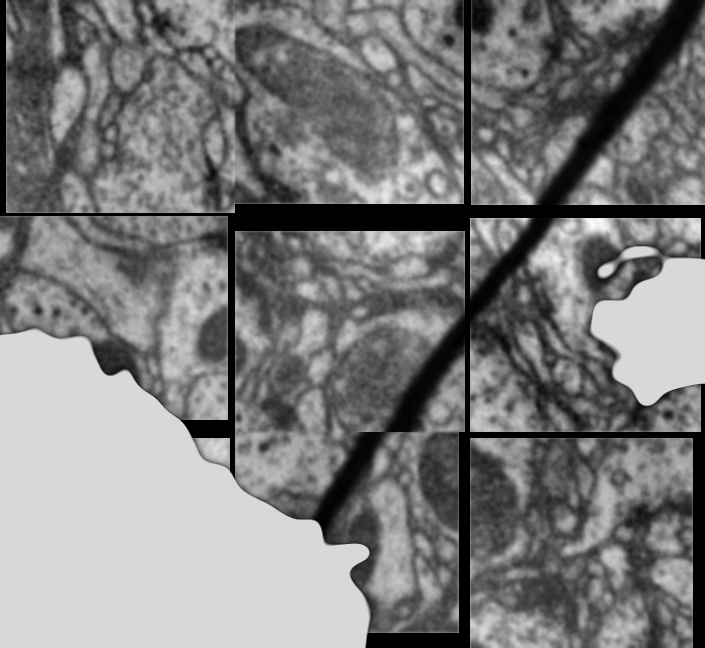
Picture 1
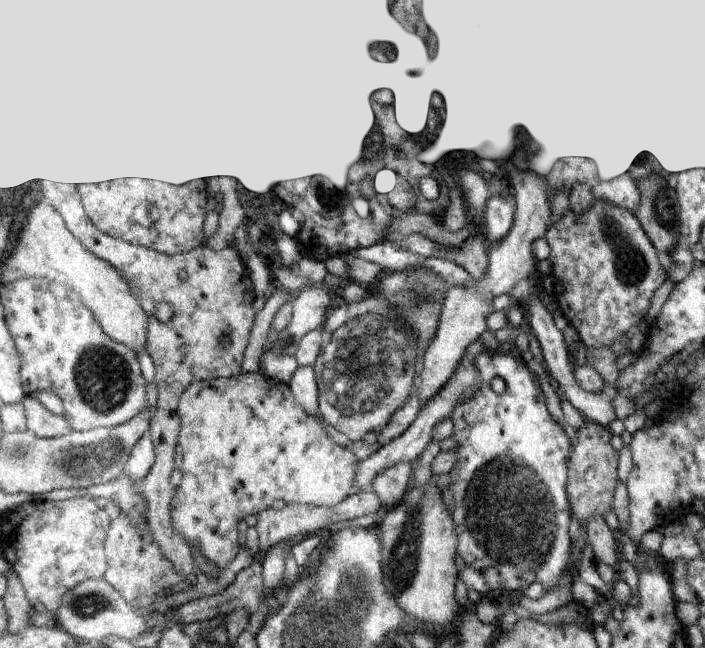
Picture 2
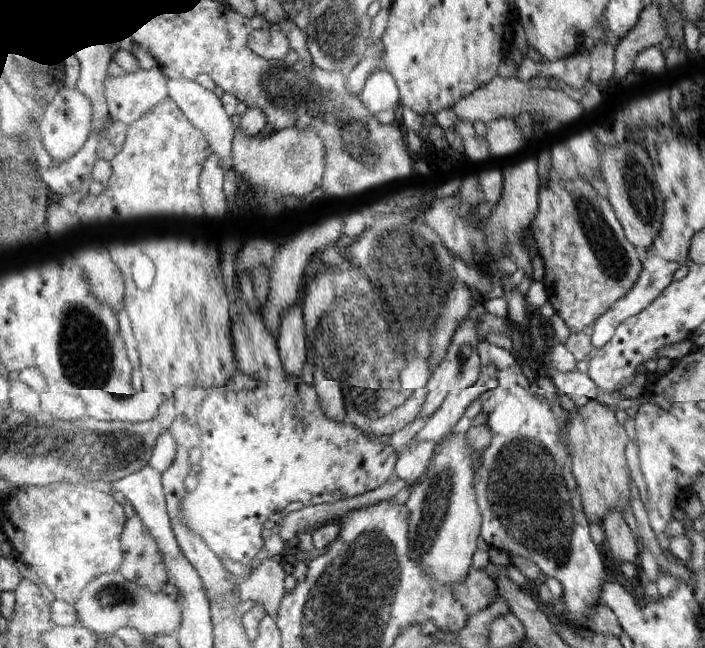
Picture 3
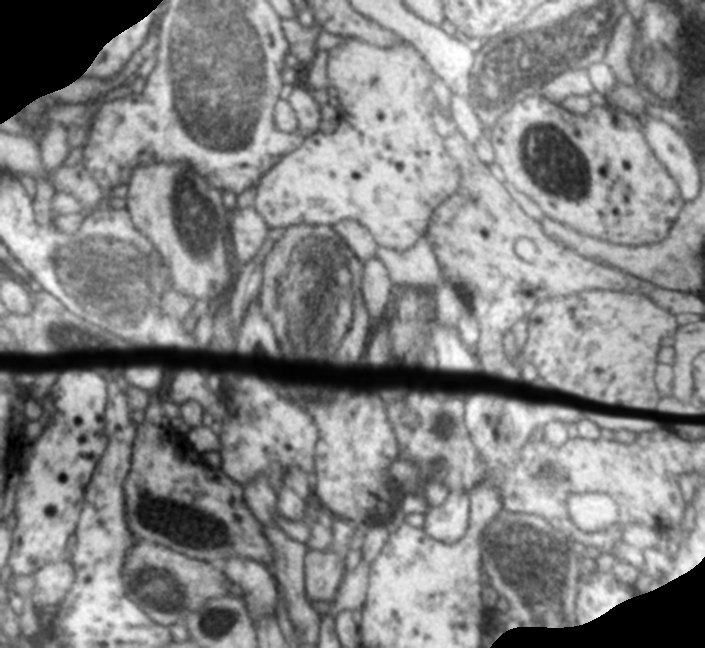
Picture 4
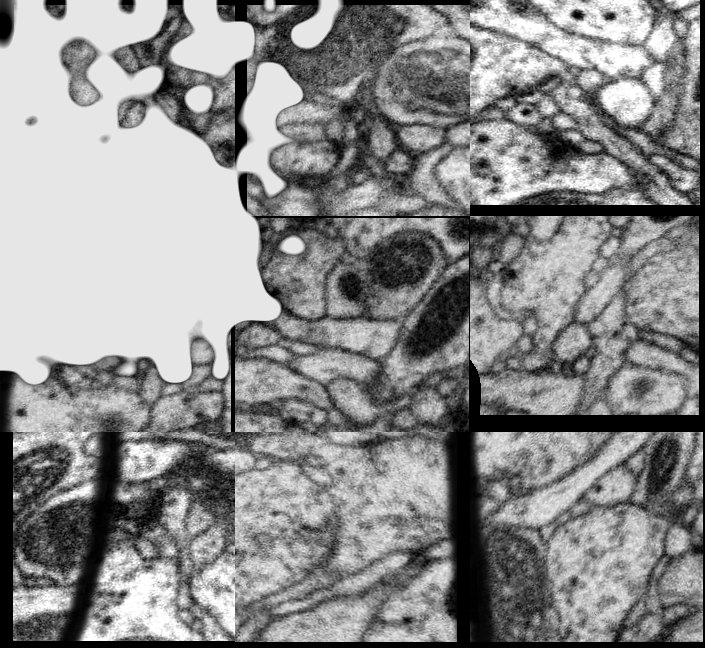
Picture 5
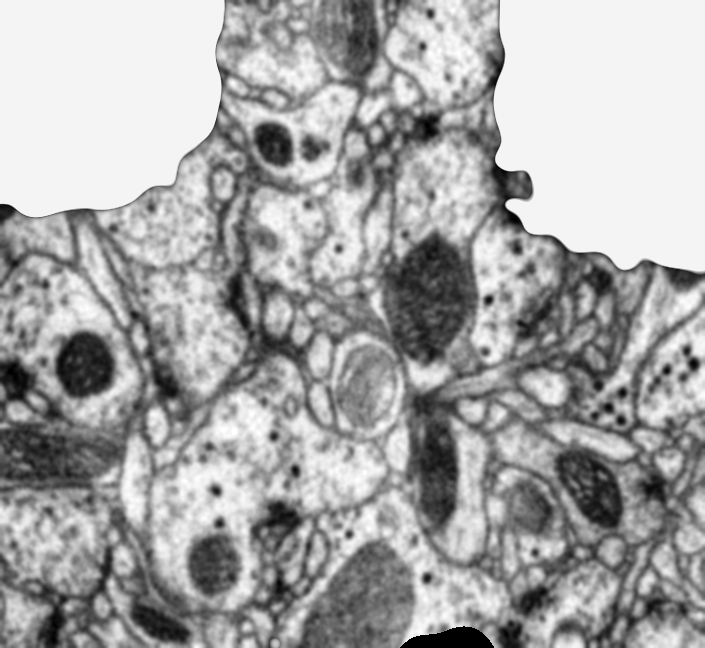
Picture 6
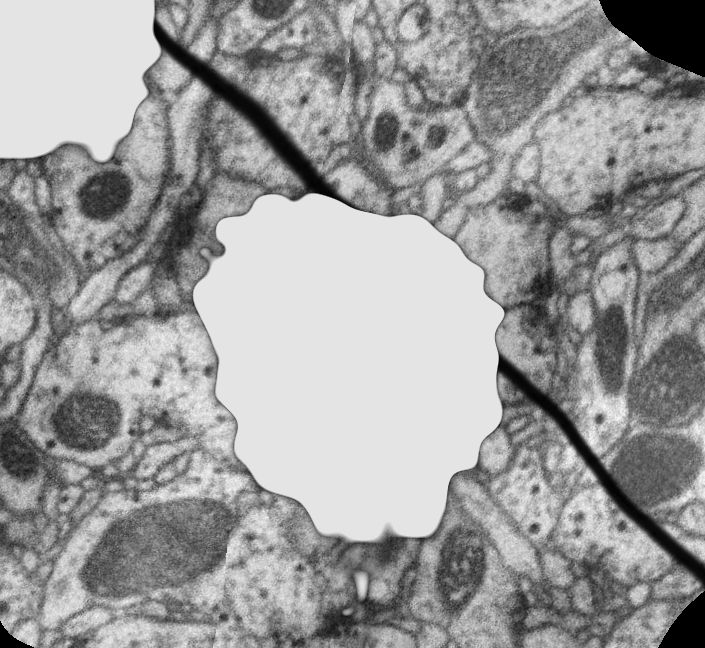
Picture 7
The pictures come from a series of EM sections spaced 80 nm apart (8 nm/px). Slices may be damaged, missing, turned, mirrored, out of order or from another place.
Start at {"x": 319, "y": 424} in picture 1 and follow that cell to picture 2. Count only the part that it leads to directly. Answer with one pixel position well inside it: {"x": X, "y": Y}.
{"x": 304, "y": 384}

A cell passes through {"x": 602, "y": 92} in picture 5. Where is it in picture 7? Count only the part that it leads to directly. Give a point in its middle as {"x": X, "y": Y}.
{"x": 492, "y": 451}

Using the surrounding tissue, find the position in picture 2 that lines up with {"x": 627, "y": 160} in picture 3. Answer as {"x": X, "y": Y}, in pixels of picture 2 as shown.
{"x": 655, "y": 176}

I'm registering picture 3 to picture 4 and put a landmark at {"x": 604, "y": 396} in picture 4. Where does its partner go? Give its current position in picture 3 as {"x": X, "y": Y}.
{"x": 174, "y": 160}

